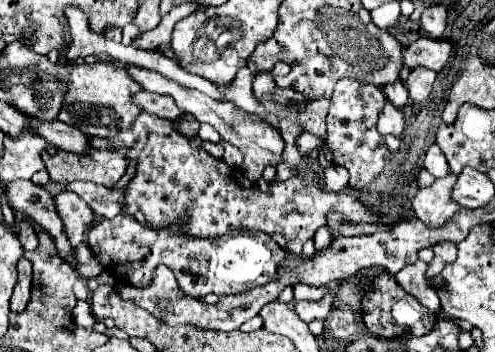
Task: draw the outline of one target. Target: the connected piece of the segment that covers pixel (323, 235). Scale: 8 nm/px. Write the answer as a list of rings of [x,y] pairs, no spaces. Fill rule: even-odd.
[[[320,227],[314,235],[314,245],[316,245],[316,251],[324,251],[326,247],[330,247],[332,243],[332,233],[328,231],[328,227]]]

